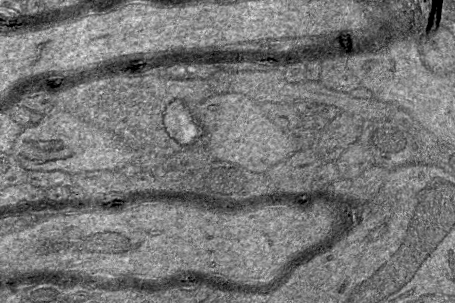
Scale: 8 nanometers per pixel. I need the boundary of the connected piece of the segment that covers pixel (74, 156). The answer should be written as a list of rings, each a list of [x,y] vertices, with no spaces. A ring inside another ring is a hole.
[[[54,108],[43,115],[39,123],[24,127],[12,148],[12,156],[27,171],[63,171],[70,175],[97,170],[119,171],[126,164],[136,161],[136,150],[127,146],[117,135],[107,129],[100,128],[74,116],[73,114]]]

